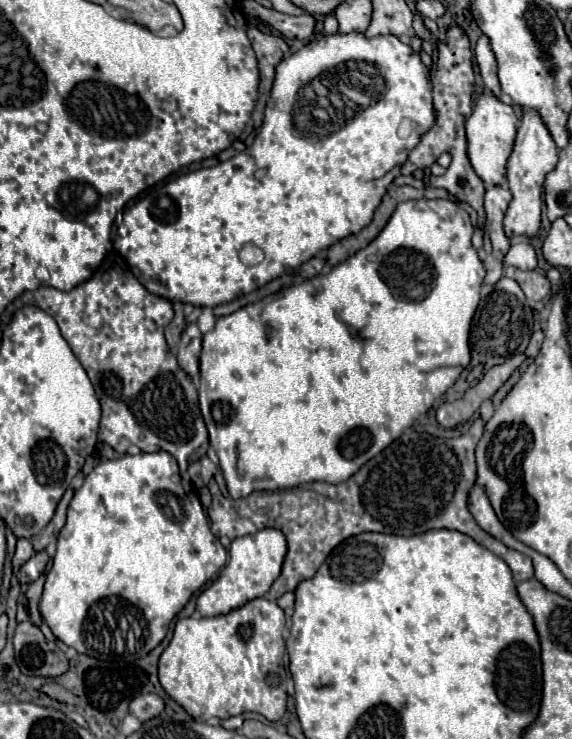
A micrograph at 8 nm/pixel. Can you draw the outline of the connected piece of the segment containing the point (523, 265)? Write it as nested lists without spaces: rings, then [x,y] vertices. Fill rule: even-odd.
[[[524,236],[511,239],[510,250],[504,256],[504,266],[516,266],[520,270],[536,270],[538,258],[529,240]]]

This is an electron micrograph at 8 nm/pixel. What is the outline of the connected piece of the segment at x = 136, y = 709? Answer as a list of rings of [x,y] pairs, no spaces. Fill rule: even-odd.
[[[142,694],[130,702],[130,714],[134,714],[140,722],[158,716],[164,710],[164,700],[158,694]]]

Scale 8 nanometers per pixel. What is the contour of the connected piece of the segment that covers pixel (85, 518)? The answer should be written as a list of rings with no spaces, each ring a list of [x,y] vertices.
[[[160,450],[160,452],[140,452],[136,456],[132,454],[124,454],[116,460],[102,460],[86,478],[82,488],[74,494],[70,506],[68,506],[68,518],[64,528],[58,534],[58,548],[52,560],[52,568],[46,574],[46,582],[44,582],[44,592],[42,592],[42,616],[46,620],[46,624],[50,626],[52,634],[56,638],[60,638],[66,646],[72,646],[76,652],[80,654],[88,654],[92,658],[132,658],[132,656],[146,656],[154,646],[158,646],[162,642],[162,638],[168,632],[170,622],[174,620],[174,616],[186,606],[186,602],[190,600],[190,596],[200,590],[206,580],[226,564],[226,550],[222,548],[222,544],[214,538],[214,534],[210,532],[208,526],[208,518],[202,510],[202,504],[198,500],[198,496],[194,492],[186,492],[182,486],[182,478],[180,478],[180,470],[176,460],[172,458],[172,454]]]

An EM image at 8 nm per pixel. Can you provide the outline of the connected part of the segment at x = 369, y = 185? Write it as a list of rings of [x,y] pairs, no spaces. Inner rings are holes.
[[[352,30],[348,34],[324,34],[320,40],[308,42],[304,48],[300,48],[296,54],[284,58],[276,68],[276,80],[270,93],[270,100],[266,106],[264,124],[250,148],[237,153],[234,158],[220,162],[212,168],[200,168],[190,171],[174,180],[168,180],[166,184],[158,184],[150,190],[146,190],[142,198],[138,198],[132,206],[124,210],[122,224],[118,226],[117,237],[114,240],[114,249],[130,264],[130,270],[136,274],[138,282],[152,294],[168,298],[168,300],[180,300],[190,302],[194,306],[218,306],[224,302],[230,302],[242,294],[248,294],[270,280],[282,276],[288,268],[298,268],[306,260],[314,258],[318,252],[330,248],[338,240],[358,234],[364,226],[370,224],[374,210],[378,208],[382,196],[386,194],[392,180],[400,174],[400,166],[406,162],[410,150],[416,146],[420,134],[428,130],[434,122],[434,110],[432,110],[432,82],[430,82],[430,70],[422,64],[420,56],[404,42],[400,42],[396,36],[374,36],[368,38],[364,32]],[[258,168],[268,168],[268,174],[262,180],[254,178],[254,172]],[[244,242],[254,242],[258,248],[264,250],[266,260],[258,264],[258,268],[248,268],[240,262],[238,252],[244,246]]]

